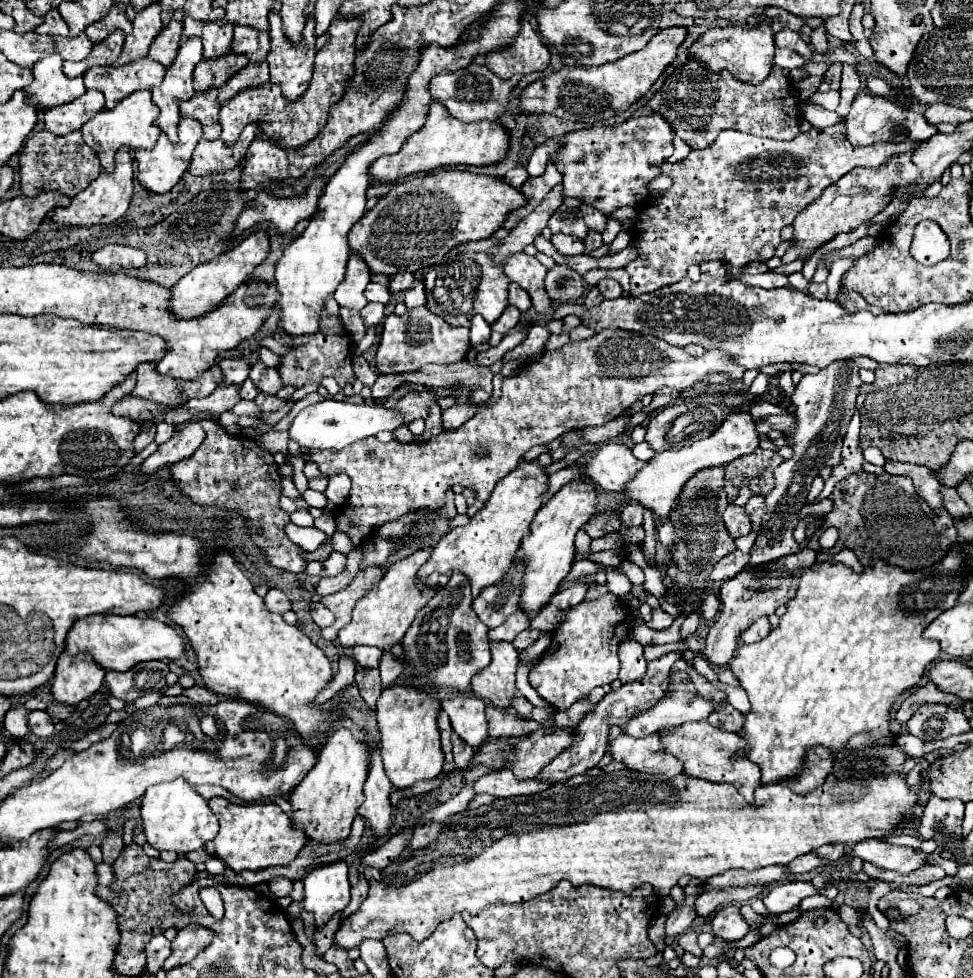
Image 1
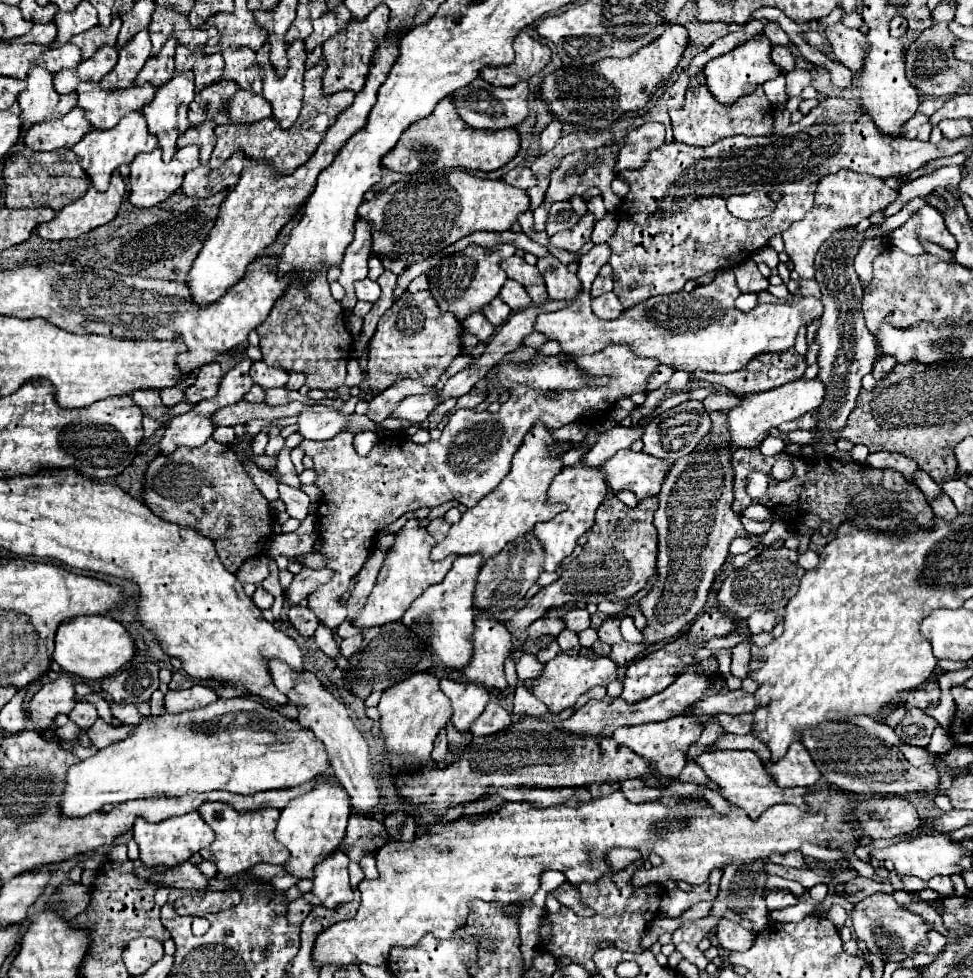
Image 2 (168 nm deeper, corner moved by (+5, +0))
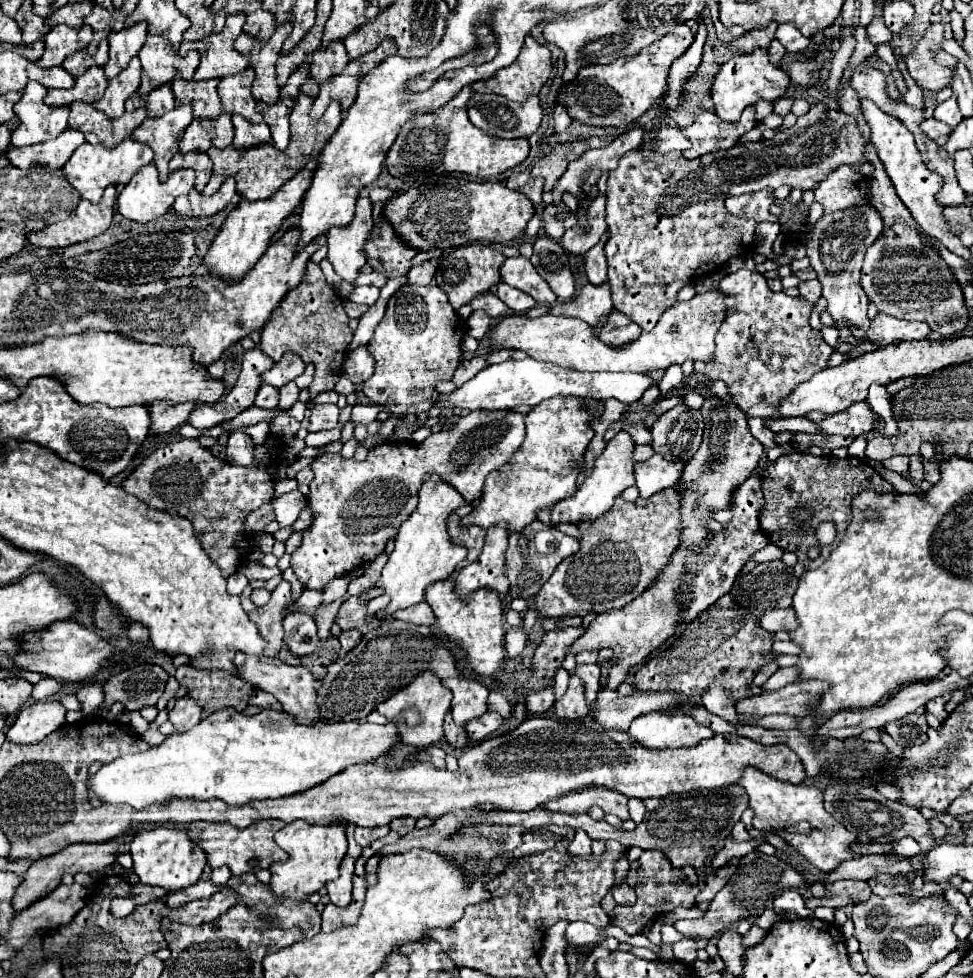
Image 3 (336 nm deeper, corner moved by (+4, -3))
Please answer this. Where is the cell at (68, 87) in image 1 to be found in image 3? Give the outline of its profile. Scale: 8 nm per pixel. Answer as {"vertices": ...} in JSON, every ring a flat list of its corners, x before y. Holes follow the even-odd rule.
{"vertices":[[30,81,22,91,22,99,14,105,18,127,12,131,12,147,38,145,56,139,68,125,70,107,48,107,44,105,46,89]]}

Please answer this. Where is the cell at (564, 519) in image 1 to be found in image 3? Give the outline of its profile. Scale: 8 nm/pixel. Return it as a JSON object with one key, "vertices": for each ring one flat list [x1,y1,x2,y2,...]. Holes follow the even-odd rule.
{"vertices":[[620,431,612,441,608,441,604,453,594,463,592,475,586,477,586,481,578,487,578,491,572,497,568,497,564,501,558,501,552,507,552,523,554,525,558,521,576,523,576,521,586,521,586,519,592,521,592,519,600,517,602,513,606,513,614,505,614,499,626,487,636,485,636,479,634,479,634,459,632,459,634,447,636,447,636,443,632,441,632,437,626,431]]}

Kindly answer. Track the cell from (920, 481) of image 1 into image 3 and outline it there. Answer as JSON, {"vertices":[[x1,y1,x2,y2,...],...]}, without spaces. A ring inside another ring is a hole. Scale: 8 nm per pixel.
{"vertices":[[890,457,890,459,886,459,886,461,882,461,882,465,886,467,886,469,890,469,890,471,896,471,896,473,904,473,904,471,908,471,908,457]]}

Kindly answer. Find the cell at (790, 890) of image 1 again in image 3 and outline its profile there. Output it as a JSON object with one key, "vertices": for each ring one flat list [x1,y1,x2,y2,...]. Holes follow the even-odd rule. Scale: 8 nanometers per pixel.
{"vertices":[[784,889,774,899,774,909,776,911,796,911,800,917,812,917,814,915,810,909,806,909,802,895,798,891,794,891,794,889]]}

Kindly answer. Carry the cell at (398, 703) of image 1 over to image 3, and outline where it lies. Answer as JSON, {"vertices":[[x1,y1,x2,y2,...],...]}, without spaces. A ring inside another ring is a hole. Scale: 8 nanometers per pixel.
{"vertices":[[424,671,420,673,408,687,404,687,402,691,398,691,396,695,392,695,388,701,380,703,376,707,376,711,380,715,384,715,386,719,392,719,392,721,398,721,400,719,400,713,408,707,416,707,420,713,422,713,422,725,418,727,406,727,406,725,400,725,400,735,402,735,402,743,406,745,414,745,418,749,426,749,434,743,438,743,442,737,444,737,444,731,442,731,442,721,444,721,444,715,450,711,450,699,452,699,452,693,440,683,440,679,430,673,430,671]]}

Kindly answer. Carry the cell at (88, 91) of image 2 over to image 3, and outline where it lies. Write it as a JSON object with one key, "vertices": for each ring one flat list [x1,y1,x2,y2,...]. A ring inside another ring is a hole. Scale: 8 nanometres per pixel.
{"vertices":[[72,103,68,127,82,131,88,143,92,143,92,145,100,143,100,145,112,149,112,145,118,145,126,137,130,137,132,131,144,119,146,119,146,113,142,109,138,109,138,111,132,111,132,113,124,113,116,121,108,121,108,117,104,117,104,113,96,111,94,105]]}

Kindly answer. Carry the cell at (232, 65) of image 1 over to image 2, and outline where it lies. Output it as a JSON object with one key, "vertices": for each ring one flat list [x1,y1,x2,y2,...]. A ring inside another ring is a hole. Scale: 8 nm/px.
{"vertices":[[219,80,213,86,205,86,195,94,189,106,189,124,203,122,203,118,215,118,215,124,223,124,227,116,223,114,223,102,235,94,237,86,231,80]]}

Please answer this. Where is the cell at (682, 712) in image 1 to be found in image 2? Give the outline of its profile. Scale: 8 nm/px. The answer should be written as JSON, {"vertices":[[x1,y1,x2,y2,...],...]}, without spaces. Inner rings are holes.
{"vertices":[[727,690,727,692,717,692,717,694,707,696,705,700,695,702,683,714,703,718,703,716,715,716,715,714,725,712,725,714,737,716,743,712,753,712,753,708,755,708,755,696,753,694,747,694,743,690,733,690,733,692]]}

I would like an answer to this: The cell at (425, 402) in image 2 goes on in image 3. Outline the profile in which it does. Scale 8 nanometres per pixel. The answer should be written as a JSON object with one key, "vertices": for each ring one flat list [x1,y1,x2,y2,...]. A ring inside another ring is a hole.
{"vertices":[[522,359,522,361,504,361,500,365,490,365,482,369,474,379,464,383,460,389,456,389,450,395,442,395,436,407,460,407,460,409,512,409,518,405,538,405,550,397,556,395,576,395,576,397,590,397,598,401,606,401,610,397,630,405,634,401,640,401,644,391,648,387,656,385,656,381,650,375,644,373,580,373,576,369,564,369,558,365,548,365,544,361,536,359]]}

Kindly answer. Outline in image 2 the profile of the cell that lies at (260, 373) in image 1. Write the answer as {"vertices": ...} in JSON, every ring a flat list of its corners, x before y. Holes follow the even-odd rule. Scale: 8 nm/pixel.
{"vertices":[[253,362,251,366,251,376,255,380,255,384,259,384,263,390,269,390,269,388,281,388,287,384,289,380,289,374,285,370,279,370,279,368,271,368,263,362]]}

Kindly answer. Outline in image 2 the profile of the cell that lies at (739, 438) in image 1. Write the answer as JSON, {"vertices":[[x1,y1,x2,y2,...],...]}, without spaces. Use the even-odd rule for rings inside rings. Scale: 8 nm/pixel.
{"vertices":[[795,380,775,390,745,396,737,408,727,412,729,448,757,448,767,438,771,428,777,428,783,422,795,420,805,412,817,410,823,396,825,396,825,390,819,380]]}

